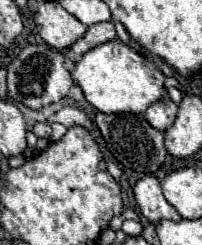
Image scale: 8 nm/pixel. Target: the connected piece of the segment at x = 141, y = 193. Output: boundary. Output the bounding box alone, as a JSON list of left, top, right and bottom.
[134,175,182,225]

